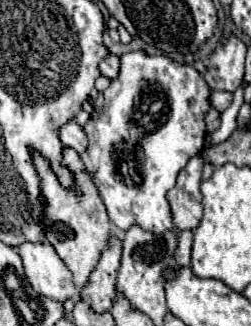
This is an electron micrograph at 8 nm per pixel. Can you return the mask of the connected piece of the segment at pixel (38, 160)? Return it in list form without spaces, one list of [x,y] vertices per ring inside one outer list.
[[[31,147],[29,151],[33,157],[33,167],[41,179],[41,201],[43,201],[45,209],[43,209],[43,217],[39,223],[43,225],[43,235],[57,249],[57,253],[61,255],[65,265],[71,269],[75,287],[79,291],[83,291],[85,285],[89,283],[89,275],[93,273],[93,269],[97,267],[97,263],[101,259],[101,251],[105,249],[109,235],[111,233],[119,235],[119,231],[117,231],[117,227],[113,227],[113,223],[109,223],[105,205],[101,203],[101,197],[97,195],[97,187],[89,179],[77,151],[73,151],[71,147],[63,147],[63,151],[61,151],[63,153],[61,165],[67,167],[73,175],[71,187],[63,187],[59,183],[49,161],[37,149]]]

